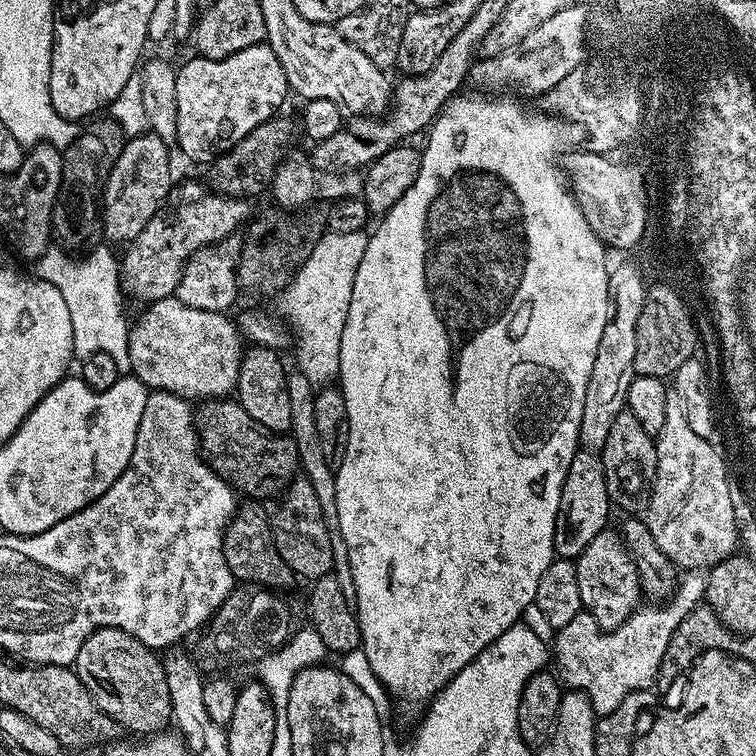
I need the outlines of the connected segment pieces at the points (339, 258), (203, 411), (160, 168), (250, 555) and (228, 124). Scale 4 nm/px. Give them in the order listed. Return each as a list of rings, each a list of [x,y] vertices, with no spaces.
[[[325,231],[309,256],[296,270],[287,288],[279,293],[279,315],[294,333],[295,367],[313,386],[328,386],[340,370],[342,326],[346,326],[346,310],[350,310],[350,290],[354,290],[354,274],[358,262],[366,254],[369,233],[338,234]]]
[[[208,398],[194,412],[198,447],[209,466],[248,498],[276,498],[298,472],[296,448],[287,435],[268,432],[235,399]]]
[[[151,130],[139,136],[133,136],[125,143],[118,162],[108,172],[104,180],[102,193],[102,232],[112,240],[130,242],[142,234],[146,222],[165,207],[174,188],[172,164],[168,161],[169,145],[162,138],[155,136]]]
[[[248,502],[245,508],[243,505],[232,517],[228,529],[224,532],[224,553],[233,581],[240,584],[255,584],[261,589],[284,590],[280,588],[288,588],[292,580],[294,581],[290,566],[286,566],[282,554],[278,554],[278,546],[272,542],[272,527],[263,503]]]
[[[267,42],[246,46],[246,50],[238,50],[221,60],[207,60],[201,55],[197,55],[195,59],[176,68],[178,130],[174,144],[175,147],[180,147],[180,152],[186,159],[207,165],[242,142],[242,138],[246,138],[246,134],[250,134],[254,126],[273,119],[283,109],[280,107],[283,106],[284,99],[290,96],[290,89],[286,74],[282,74],[282,62],[278,62],[278,54],[274,54]]]

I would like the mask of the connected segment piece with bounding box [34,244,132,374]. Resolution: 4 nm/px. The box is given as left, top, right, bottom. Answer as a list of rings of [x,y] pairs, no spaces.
[[[103,244],[93,245],[86,255],[74,257],[58,246],[49,247],[36,261],[34,270],[40,280],[48,281],[57,287],[70,309],[71,329],[74,333],[73,355],[77,359],[90,357],[92,354],[104,353],[110,355],[118,365],[122,374],[131,373],[128,334],[129,321],[126,322],[122,310],[122,277],[119,271],[119,259]]]

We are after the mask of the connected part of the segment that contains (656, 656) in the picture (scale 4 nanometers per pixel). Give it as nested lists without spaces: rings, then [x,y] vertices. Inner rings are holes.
[[[696,570],[685,572],[688,573],[679,577],[675,592],[666,602],[637,608],[622,626],[602,629],[591,614],[582,610],[555,633],[555,671],[569,689],[584,692],[586,698],[590,698],[597,717],[610,714],[610,710],[621,705],[622,698],[630,693],[642,692],[655,685],[662,654],[666,654],[666,645],[674,638],[674,630],[678,630],[678,622],[682,622],[690,610],[701,607],[704,600],[705,577],[701,573],[699,576]]]

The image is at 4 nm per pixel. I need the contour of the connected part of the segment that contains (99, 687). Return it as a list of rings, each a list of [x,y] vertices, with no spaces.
[[[100,628],[82,642],[74,671],[91,694],[92,701],[114,718],[121,729],[140,732],[136,734],[155,734],[169,727],[172,719],[170,686],[166,686],[161,657],[138,642],[138,638],[117,628]]]

